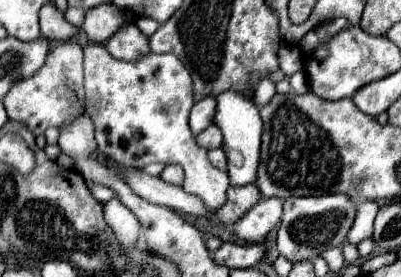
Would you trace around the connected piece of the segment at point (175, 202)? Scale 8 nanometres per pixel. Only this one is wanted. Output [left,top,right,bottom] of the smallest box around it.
[124,168,216,218]

